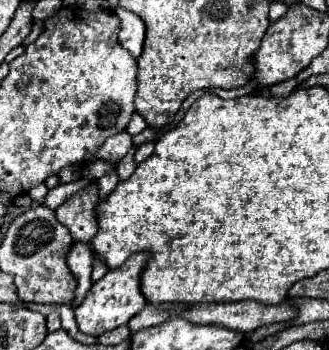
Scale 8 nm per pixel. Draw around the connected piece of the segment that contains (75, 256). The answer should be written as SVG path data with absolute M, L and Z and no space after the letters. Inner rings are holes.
M72 242L70 250L68 250L68 258L66 258L66 264L70 268L70 272L74 274L74 278L78 280L78 288L76 288L76 298L74 298L74 304L80 304L90 286L92 286L92 280L90 280L90 274L92 274L92 250L88 244L84 242Z

